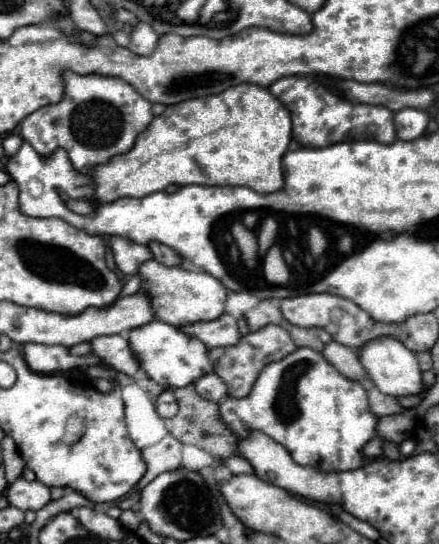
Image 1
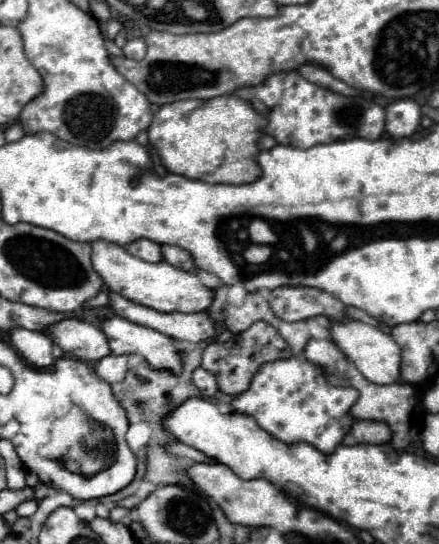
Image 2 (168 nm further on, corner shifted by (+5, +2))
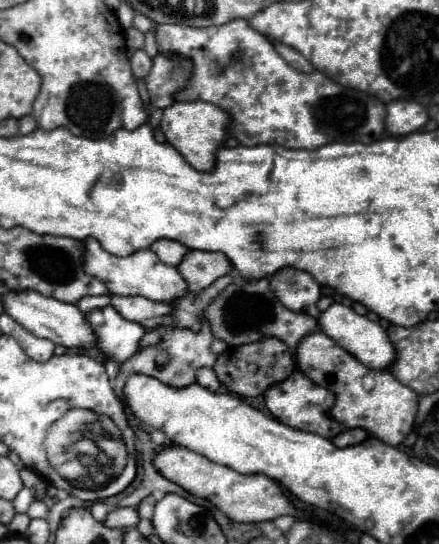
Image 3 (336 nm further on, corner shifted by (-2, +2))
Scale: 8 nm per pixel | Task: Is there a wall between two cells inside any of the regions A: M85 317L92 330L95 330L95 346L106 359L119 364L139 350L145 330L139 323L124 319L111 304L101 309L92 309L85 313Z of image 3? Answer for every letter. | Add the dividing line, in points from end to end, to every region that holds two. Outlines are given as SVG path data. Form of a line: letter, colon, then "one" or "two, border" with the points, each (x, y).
A: one

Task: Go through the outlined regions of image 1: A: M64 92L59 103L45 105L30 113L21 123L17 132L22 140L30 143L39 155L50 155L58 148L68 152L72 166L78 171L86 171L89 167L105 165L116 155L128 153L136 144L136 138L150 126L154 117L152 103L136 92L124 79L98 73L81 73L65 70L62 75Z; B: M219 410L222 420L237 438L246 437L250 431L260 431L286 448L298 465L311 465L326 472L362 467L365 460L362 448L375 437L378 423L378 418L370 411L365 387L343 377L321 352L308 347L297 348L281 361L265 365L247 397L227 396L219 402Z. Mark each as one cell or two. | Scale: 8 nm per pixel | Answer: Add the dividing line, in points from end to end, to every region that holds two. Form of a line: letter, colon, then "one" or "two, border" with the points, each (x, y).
A: one
B: one

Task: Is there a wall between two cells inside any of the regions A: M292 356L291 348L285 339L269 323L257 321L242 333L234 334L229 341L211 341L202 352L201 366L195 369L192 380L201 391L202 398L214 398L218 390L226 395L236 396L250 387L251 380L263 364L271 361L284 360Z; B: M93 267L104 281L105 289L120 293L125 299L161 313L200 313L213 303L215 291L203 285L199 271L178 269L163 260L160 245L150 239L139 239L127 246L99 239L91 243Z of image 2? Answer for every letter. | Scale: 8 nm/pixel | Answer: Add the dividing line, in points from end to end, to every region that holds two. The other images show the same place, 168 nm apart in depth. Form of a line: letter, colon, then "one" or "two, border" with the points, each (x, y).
A: two, border (200, 366), (212, 374), (218, 389)
B: two, border (125, 246), (124, 248), (130, 254), (144, 260), (151, 262), (162, 260)

